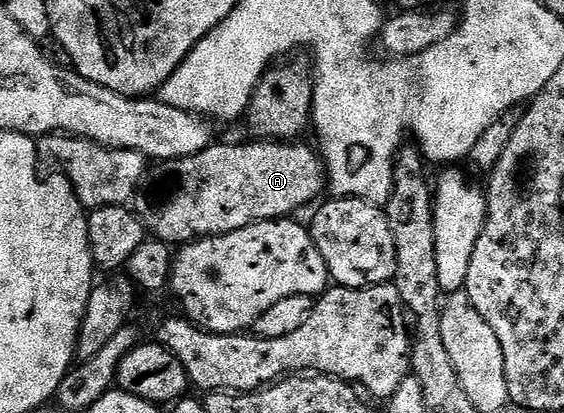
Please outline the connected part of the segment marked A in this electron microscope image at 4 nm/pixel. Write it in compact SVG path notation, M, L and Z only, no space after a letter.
M301 140L248 141L238 146L214 144L195 156L154 165L143 190L145 207L139 210L146 231L158 242L195 242L198 238L235 232L256 222L272 222L274 218L296 215L296 210L303 209L308 202L316 203L322 197L320 194L326 189L327 175L322 155L314 147L313 151Z

